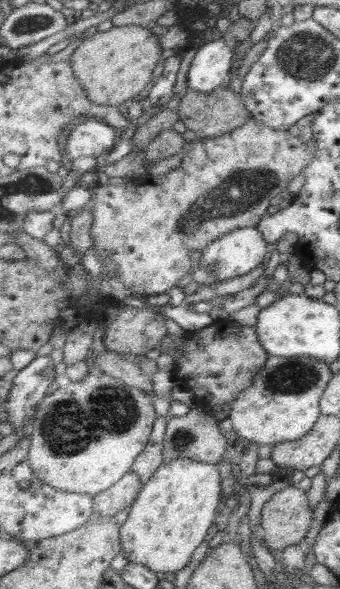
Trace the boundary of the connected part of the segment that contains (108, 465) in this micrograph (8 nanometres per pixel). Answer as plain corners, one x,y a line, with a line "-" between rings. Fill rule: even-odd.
93,367
85,380
59,388
38,406
38,413
28,434
32,439
29,461
33,470
36,470
41,481
57,489
90,493
94,497
98,493
107,492
134,470
137,459
140,459
141,453
151,443
157,420
160,419
153,405
154,400
144,390
126,385
119,378
104,373
99,367

